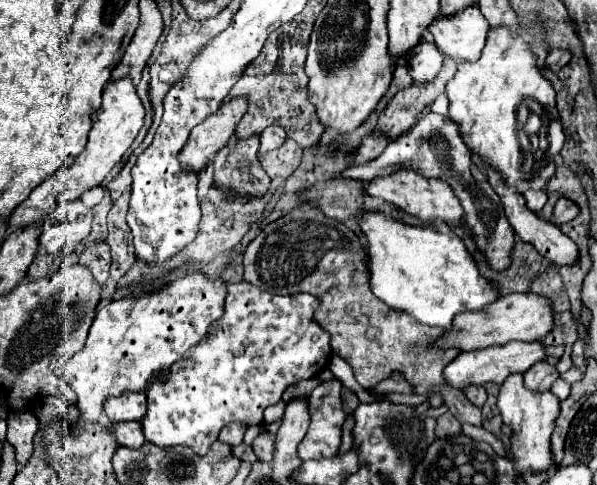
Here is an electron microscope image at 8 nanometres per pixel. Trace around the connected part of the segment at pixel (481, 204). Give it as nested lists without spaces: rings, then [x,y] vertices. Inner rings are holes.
[[[428,112],[410,132],[402,134],[398,140],[392,140],[388,144],[388,148],[376,160],[366,162],[366,164],[350,162],[348,168],[340,176],[366,182],[366,180],[372,180],[374,176],[386,176],[392,170],[406,166],[406,168],[414,168],[416,172],[420,172],[428,178],[440,178],[440,180],[448,182],[464,208],[464,220],[460,224],[464,228],[464,234],[474,240],[476,248],[484,254],[484,258],[492,270],[504,272],[512,264],[510,252],[514,246],[514,230],[506,220],[498,194],[492,190],[492,186],[486,186],[484,182],[476,182],[472,178],[470,164],[472,164],[470,152],[468,152],[464,140],[460,138],[460,134],[456,132],[456,126],[452,122],[446,122],[438,114]]]

